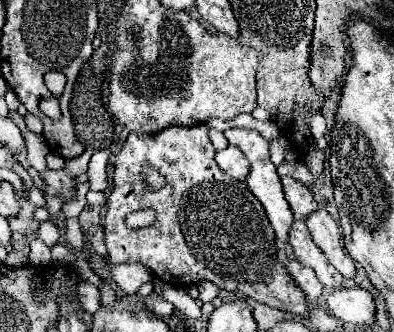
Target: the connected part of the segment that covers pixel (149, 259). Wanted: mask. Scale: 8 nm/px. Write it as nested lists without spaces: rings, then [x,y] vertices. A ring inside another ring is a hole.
[[[205,124],[171,126],[153,136],[129,134],[123,150],[115,156],[113,192],[105,206],[107,260],[111,264],[139,262],[175,288],[209,280],[241,298],[305,316],[309,306],[287,270],[277,262],[275,234],[263,206],[245,182],[225,176],[213,156],[215,150]],[[143,166],[153,166],[167,184],[161,190],[149,190],[143,180]],[[145,206],[155,208],[155,224],[131,230],[125,222],[127,212]]]

